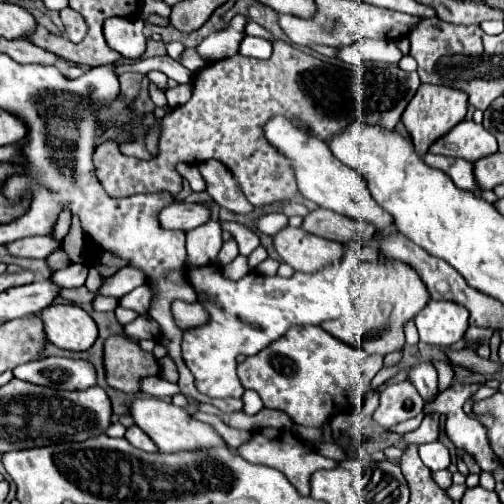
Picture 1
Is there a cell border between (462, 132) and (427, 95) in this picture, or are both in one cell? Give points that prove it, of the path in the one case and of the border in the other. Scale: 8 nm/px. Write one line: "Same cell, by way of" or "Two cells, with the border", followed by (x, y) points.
Two cells, with the border (429, 151), (429, 147), (440, 136), (444, 136), (458, 122), (465, 120)

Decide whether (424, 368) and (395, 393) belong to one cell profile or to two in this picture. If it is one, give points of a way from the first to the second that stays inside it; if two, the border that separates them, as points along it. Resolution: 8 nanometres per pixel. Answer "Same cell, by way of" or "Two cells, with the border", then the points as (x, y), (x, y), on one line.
Two cells, with the border (408, 380), (408, 382), (411, 382), (416, 387), (416, 390), (418, 390), (420, 396), (422, 396), (422, 398), (426, 402)

